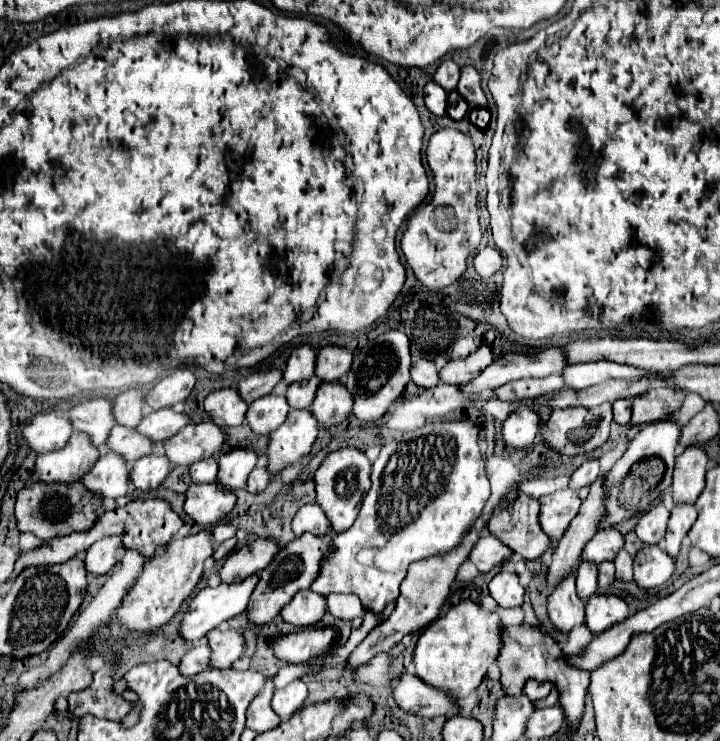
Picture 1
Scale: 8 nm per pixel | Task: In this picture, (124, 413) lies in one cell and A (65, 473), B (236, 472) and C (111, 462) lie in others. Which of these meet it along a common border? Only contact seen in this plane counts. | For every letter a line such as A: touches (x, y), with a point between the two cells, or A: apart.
A: apart
B: apart
C: apart

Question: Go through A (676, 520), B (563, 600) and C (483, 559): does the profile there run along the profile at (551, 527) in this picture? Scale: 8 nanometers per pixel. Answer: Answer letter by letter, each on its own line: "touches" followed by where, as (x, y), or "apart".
A: apart
B: apart
C: apart

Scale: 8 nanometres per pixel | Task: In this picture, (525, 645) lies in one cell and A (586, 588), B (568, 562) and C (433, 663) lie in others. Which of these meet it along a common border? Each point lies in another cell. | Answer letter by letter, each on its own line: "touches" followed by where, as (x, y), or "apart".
A: apart
B: apart
C: touches (502, 644)

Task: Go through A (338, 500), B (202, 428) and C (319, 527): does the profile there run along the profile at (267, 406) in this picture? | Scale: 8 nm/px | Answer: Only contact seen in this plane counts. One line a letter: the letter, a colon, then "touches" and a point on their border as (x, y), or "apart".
A: apart
B: apart
C: apart

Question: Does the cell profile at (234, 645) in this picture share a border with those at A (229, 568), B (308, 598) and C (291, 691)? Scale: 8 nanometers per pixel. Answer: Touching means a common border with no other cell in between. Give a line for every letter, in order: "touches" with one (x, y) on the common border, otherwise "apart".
A: apart
B: apart
C: apart

